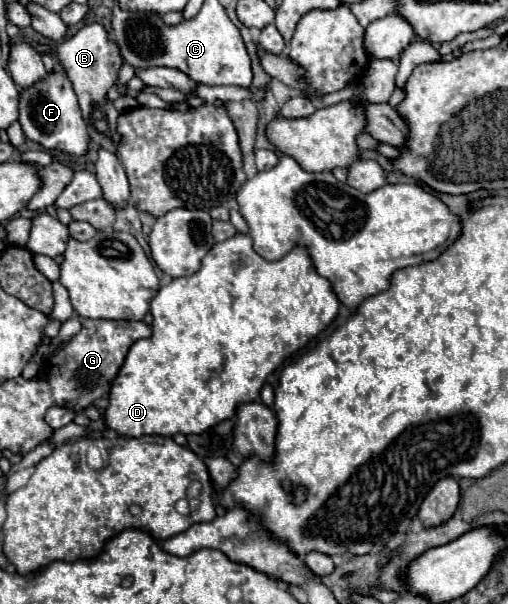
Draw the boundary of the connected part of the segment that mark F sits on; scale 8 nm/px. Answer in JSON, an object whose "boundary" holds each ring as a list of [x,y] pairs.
{"boundary":[[[63,69],[51,71],[37,83],[21,89],[19,123],[23,127],[25,137],[43,145],[45,149],[51,149],[51,151],[57,149],[57,151],[71,153],[71,155],[83,155],[87,151],[87,145],[89,145],[87,127],[85,127],[73,85]]]}

